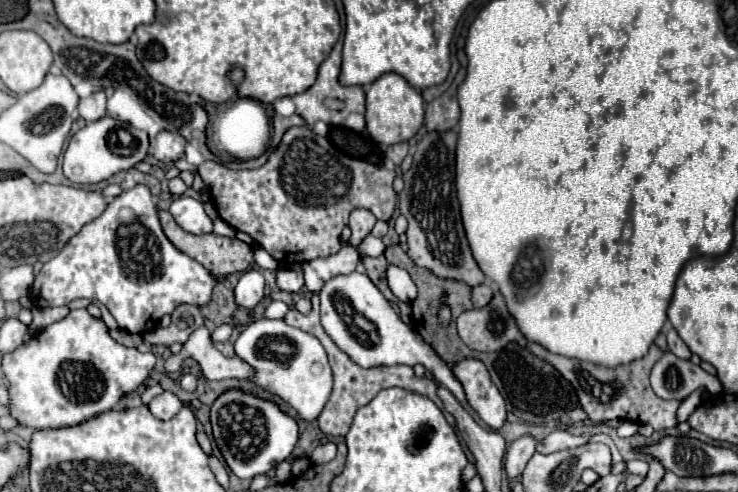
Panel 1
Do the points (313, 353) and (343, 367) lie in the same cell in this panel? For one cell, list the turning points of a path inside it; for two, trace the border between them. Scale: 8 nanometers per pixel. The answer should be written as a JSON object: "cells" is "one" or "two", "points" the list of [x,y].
{"cells":"two","points":[[285,320],[286,324],[315,336],[315,339],[318,339],[324,350],[326,350],[330,366],[333,370],[334,385],[331,396],[320,417]]}

